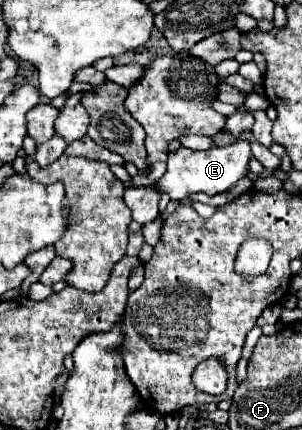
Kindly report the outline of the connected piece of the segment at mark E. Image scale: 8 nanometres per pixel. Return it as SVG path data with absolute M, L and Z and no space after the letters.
M238 138L236 142L228 146L212 146L208 150L192 150L180 146L176 152L168 154L168 170L166 174L158 180L156 188L160 192L168 192L172 200L184 200L196 192L206 192L206 194L218 194L230 190L240 178L244 178L250 170L250 142Z

